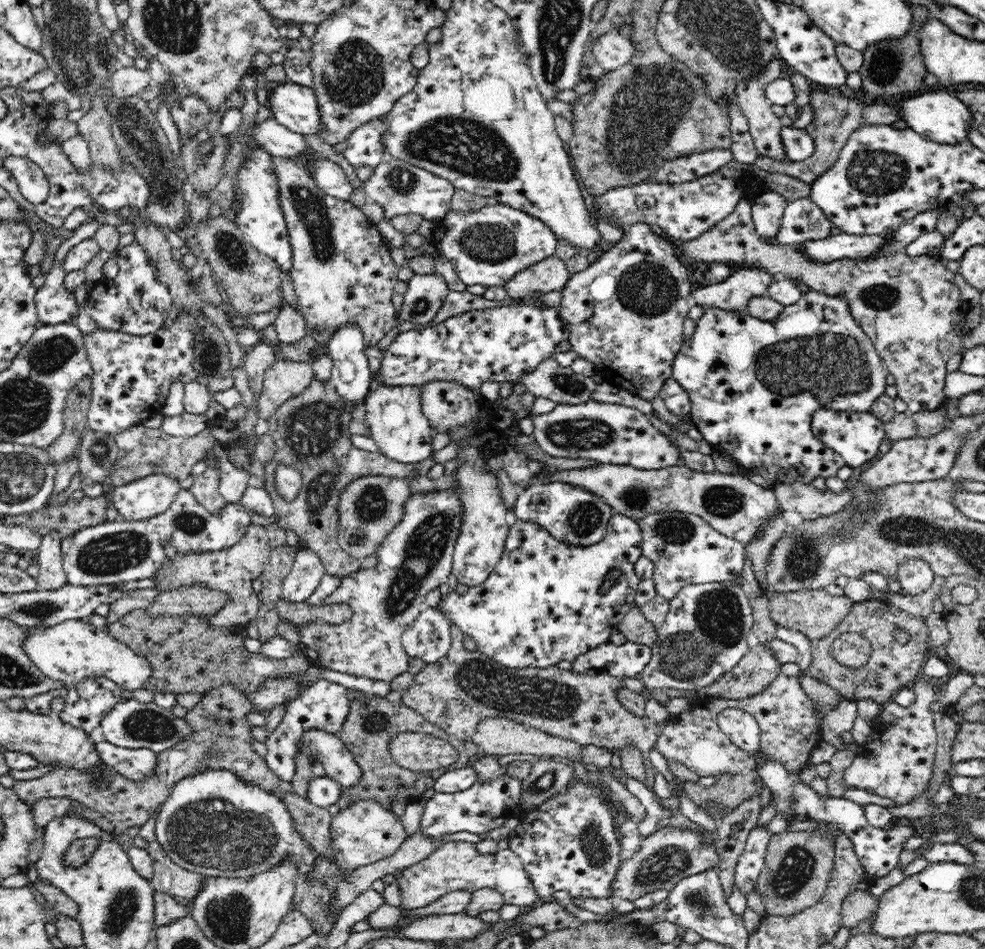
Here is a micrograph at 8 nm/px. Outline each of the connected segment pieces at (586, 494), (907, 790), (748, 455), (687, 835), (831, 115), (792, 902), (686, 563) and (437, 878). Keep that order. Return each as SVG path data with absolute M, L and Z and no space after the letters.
M560 481L530 484L518 493L510 512L518 521L532 521L548 531L552 537L556 537L556 540L577 547L600 542L614 514L613 508L597 494Z
M949 676L936 679L934 683L915 682L911 685L913 691L917 693L917 700L909 707L900 706L893 700L885 703L881 707L879 719L873 726L873 739L867 744L862 745L856 758L854 758L850 768L846 768L844 772L845 783L848 787L854 786L856 789L864 791L873 790L874 794L889 798L895 804L908 804L912 802L918 794L922 794L928 788L930 780L932 780L932 762L933 755L936 754L937 733L934 727L934 711L930 705L937 699L937 690L946 685L950 681Z
M809 289L796 304L784 306L782 312L773 321L760 320L747 311L741 313L720 308L705 309L703 315L696 322L693 337L683 341L676 358L674 358L671 378L676 379L689 395L691 411L688 414L688 420L702 433L704 440L711 444L712 450L730 455L741 467L752 474L760 474L768 481L770 488L774 488L780 483L800 482L810 485L812 480L818 476L825 480L836 477L838 470L847 466L846 461L814 436L812 425L810 425L814 412L820 407L824 410L869 412L874 401L885 394L885 390L889 386L886 383L888 374L887 368L882 364L882 359L874 348L874 343L850 313L846 299L826 295L816 289Z
M674 826L658 828L654 834L643 839L638 852L622 858L608 898L634 902L644 894L654 891L670 892L680 880L716 868L720 864L720 855L717 853L715 841L710 841L714 839L714 834L705 830L704 833L706 838L695 830Z
M811 89L809 98L809 105L814 109L814 119L811 124L814 143L816 143L814 154L807 160L802 160L802 162L783 162L782 160L779 162L778 160L758 155L758 158L753 163L754 166L761 171L781 173L796 178L805 184L812 185L838 161L840 152L847 144L850 136L862 126L863 106L858 98L846 90L840 94L834 94L834 92Z
M819 823L819 827L814 832L784 831L773 834L768 842L765 866L760 874L756 890L761 896L761 900L766 908L767 915L792 916L798 914L818 902L826 892L835 863L834 839L832 830L839 830L838 826L832 823Z
M656 512L637 523L642 531L643 555L654 563L652 579L657 596L670 601L688 584L739 583L745 544L716 532L700 516L690 512Z
M449 841L438 846L428 858L405 868L395 882L400 886L401 908L414 910L442 898L455 890L468 890L471 893L480 889L494 889L504 897L504 904L519 907L532 906L540 900L532 880L522 865L521 858L509 848L499 849L496 854L480 854L476 844L466 841Z

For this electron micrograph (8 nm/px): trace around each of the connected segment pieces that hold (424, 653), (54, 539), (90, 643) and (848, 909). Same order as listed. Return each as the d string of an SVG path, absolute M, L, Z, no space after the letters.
M448 583L432 590L426 596L425 604L428 608L403 631L401 644L410 657L434 664L448 654L451 648L451 623L438 605L442 597L452 592Z
M52 530L42 537L36 549L39 573L35 577L38 591L58 591L67 584L60 551L62 536Z
M89 620L79 624L62 623L52 628L27 628L24 653L44 675L61 682L66 689L76 688L80 680L106 677L123 690L138 690L152 676L152 665L132 651L128 645L110 637L106 630L96 628Z
M864 890L851 892L842 903L841 919L843 926L851 930L862 920L870 917L877 909L877 899L872 893Z

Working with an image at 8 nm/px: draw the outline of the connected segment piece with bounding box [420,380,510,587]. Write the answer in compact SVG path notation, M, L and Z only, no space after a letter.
M447 380L426 382L420 388L423 389L422 411L430 419L432 429L438 433L450 433L450 442L469 442L469 446L457 455L460 466L453 471L457 478L453 486L456 487L458 499L462 501L464 516L454 546L452 573L460 584L478 586L490 576L498 564L510 530L506 523L508 511L500 497L496 472L486 471L487 461L494 455L494 451L507 447L508 431L507 428L498 427L498 406L485 400L478 389L468 389L462 384Z

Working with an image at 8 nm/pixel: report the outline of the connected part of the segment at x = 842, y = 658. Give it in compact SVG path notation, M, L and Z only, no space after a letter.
M844 633L832 645L830 657L840 667L862 668L870 660L871 643L859 633Z

